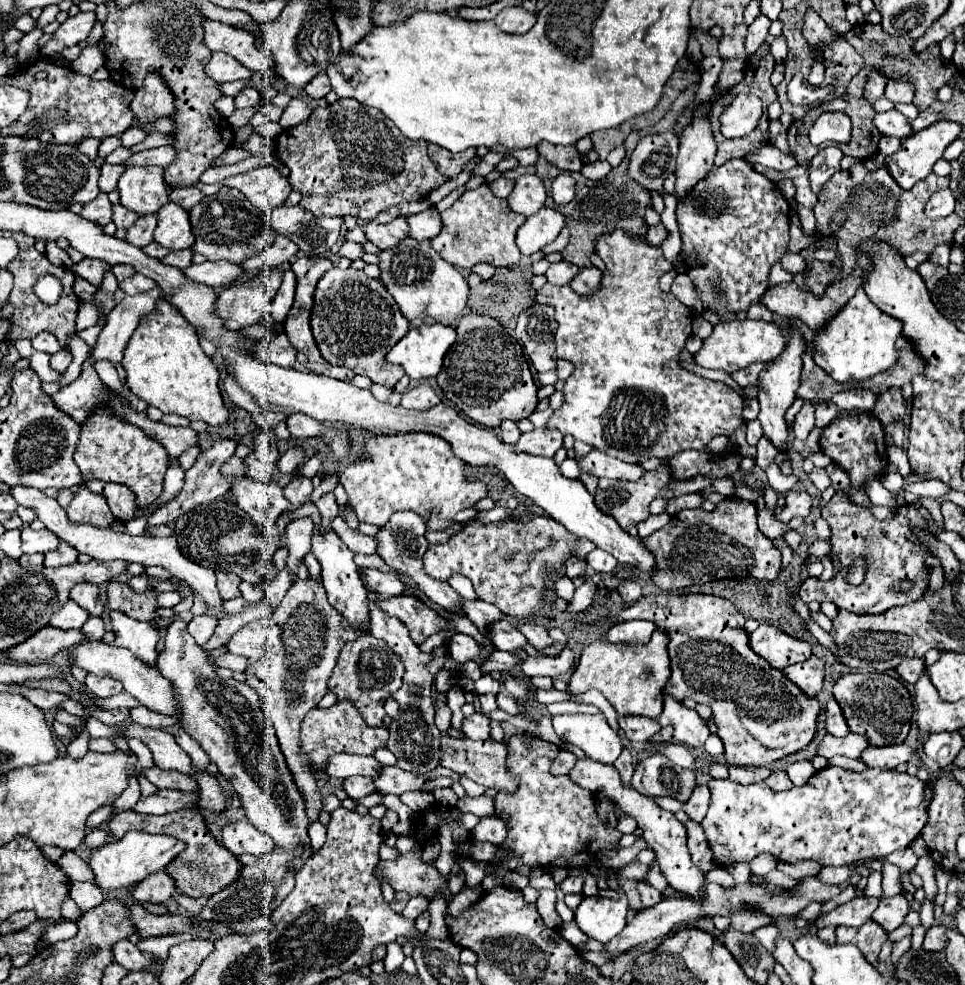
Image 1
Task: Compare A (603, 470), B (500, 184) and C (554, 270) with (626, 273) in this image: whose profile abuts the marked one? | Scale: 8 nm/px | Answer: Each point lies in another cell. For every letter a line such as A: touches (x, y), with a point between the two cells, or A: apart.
A: touches (614, 456)
B: apart
C: touches (556, 285)

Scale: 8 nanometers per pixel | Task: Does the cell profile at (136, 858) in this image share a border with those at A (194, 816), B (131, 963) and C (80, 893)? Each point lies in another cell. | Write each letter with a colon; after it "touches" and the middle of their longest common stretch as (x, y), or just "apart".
A: touches (156, 833)
B: apart
C: touches (97, 885)

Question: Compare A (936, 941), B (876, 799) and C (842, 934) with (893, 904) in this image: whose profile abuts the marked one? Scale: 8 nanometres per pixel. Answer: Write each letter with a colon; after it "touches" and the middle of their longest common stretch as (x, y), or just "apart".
A: apart
B: apart
C: touches (879, 926)

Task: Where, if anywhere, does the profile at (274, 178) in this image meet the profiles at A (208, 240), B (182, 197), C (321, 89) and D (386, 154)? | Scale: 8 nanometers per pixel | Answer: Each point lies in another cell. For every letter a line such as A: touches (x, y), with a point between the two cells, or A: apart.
A: touches (242, 193)
B: touches (200, 190)
C: apart
D: touches (289, 183)

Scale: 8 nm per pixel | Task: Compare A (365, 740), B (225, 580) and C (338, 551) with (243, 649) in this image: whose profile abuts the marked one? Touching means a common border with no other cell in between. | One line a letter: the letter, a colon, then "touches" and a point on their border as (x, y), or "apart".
A: touches (300, 741)
B: apart
C: touches (337, 610)

